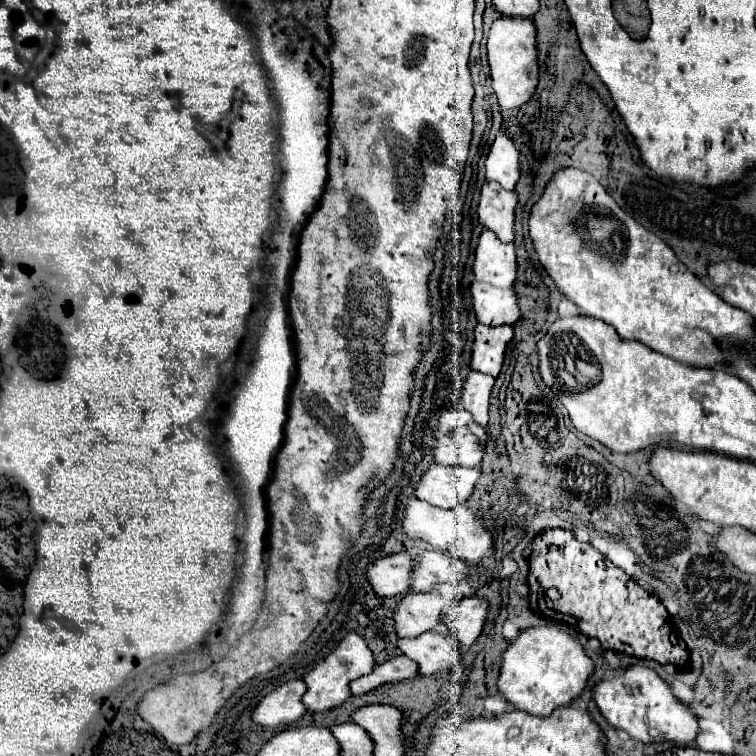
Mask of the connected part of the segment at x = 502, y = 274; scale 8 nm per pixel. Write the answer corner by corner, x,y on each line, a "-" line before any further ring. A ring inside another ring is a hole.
483,231
475,249
473,277
477,281
511,287
515,281
515,247
513,243
501,243
493,231

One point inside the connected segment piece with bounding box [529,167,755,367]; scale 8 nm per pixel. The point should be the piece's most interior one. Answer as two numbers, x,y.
614,269

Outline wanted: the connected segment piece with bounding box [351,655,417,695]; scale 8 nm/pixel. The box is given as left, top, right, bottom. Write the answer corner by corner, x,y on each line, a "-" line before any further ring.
403,655
391,657
389,661
375,665
369,675
363,675
363,677
351,681
351,693
361,695
361,693
367,693
379,685
403,681
403,679
409,679
415,675
417,675
417,667
415,667
415,663
411,663
411,659
407,659

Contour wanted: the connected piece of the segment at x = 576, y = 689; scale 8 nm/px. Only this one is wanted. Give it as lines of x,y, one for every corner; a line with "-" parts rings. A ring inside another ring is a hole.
549,625
549,627
529,627
523,629
519,633
517,639
509,641
503,659
501,659
501,669
499,669
499,679
497,679
497,687
499,693
507,699
507,703
519,711
531,713
531,715
539,715
539,717
547,717
553,713
555,707
561,705
569,705
585,687
587,677
593,671
593,661
585,655
583,647
579,645
579,641
575,641
569,633

